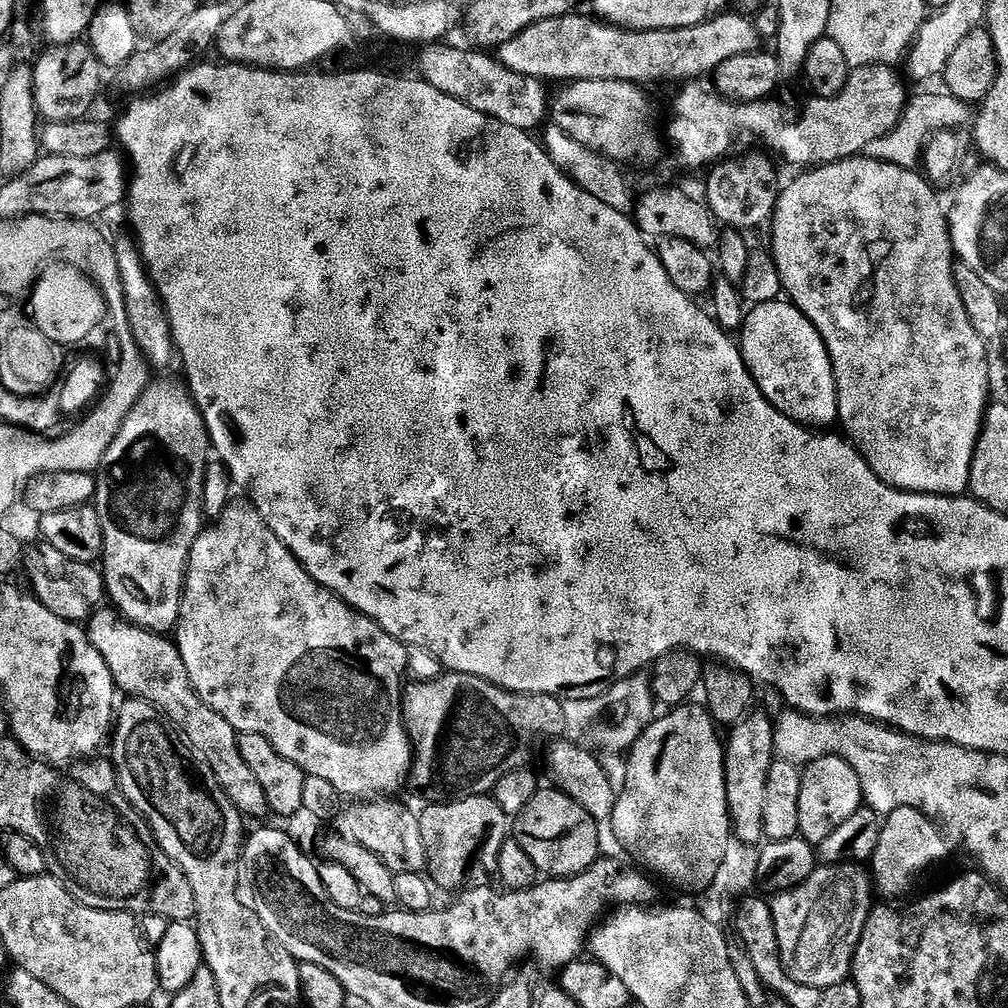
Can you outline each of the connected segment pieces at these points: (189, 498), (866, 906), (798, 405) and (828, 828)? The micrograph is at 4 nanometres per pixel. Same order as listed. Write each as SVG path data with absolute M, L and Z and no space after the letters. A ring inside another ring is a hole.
M149 387L137 401L131 415L124 420L124 424L121 426L120 432L107 454L107 459L109 461L113 460L112 504L116 507L117 518L120 519L120 525L117 528L108 526L104 530L102 568L107 595L110 597L110 600L117 604L113 605L118 609L123 619L129 620L132 624L137 624L140 628L146 628L149 632L171 633L171 628L176 623L178 623L177 625L181 623L180 608L182 612L186 604L188 562L192 558L192 547L196 539L200 537L201 531L206 524L206 517L204 515L204 483L206 482L206 470L208 469L210 459L210 437L207 428L204 427L204 418L200 409L196 406L195 400L188 394L172 396L172 392L168 388Z
M852 862L820 866L805 884L790 888L787 892L777 892L771 897L780 960L784 963L784 971L794 982L800 984L798 974L804 974L804 972L796 972L800 970L798 966L800 946L808 948L808 958L810 962L818 964L816 968L824 968L826 976L834 976L832 982L842 984L849 979L852 972L850 952L856 952L854 942L860 942L858 932L864 932L868 917L874 911L873 881L867 871L864 873L859 870L861 869ZM846 918L850 918L852 924L846 926Z
M777 300L755 305L745 317L740 345L744 364L751 370L763 396L784 416L812 430L828 428L828 425L839 419L840 402L837 398L836 371L828 347L818 334L817 328L795 304Z
M837 756L818 758L813 764L809 764L803 769L800 777L799 835L809 844L817 846L824 839L830 837L836 828L859 813L864 803L862 782L849 764Z

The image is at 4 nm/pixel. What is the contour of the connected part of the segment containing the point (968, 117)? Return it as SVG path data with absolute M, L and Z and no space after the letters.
M950 94L944 96L928 96L925 100L913 99L904 109L900 121L882 138L878 138L869 146L867 155L874 160L883 160L886 164L893 164L899 168L915 169L921 163L925 147L936 133L960 129L973 123L973 107L954 99Z

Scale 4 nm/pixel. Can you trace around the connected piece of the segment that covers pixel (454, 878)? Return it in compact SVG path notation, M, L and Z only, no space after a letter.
M491 795L432 802L420 816L420 829L423 841L438 852L437 882L444 888L454 888L465 880L475 860L486 875L495 877L499 873L499 858L510 839L510 816Z

